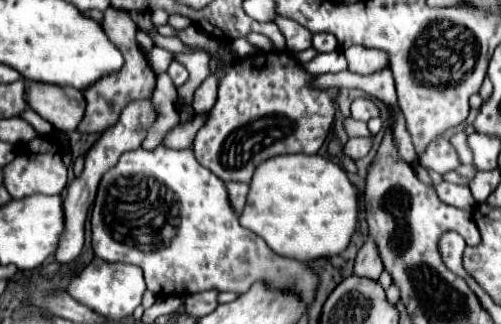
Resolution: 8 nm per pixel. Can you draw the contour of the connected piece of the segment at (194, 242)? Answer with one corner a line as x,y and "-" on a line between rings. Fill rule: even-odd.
160,146
154,150
138,148
122,154
118,164
102,176
98,186
92,208
92,248
94,254
106,262
128,262
140,266
144,270
148,290
156,296
168,292
196,294
210,288
218,288
220,292
244,294
256,280
264,280
272,288
298,292
310,304
318,286
318,276
304,262
278,256
260,236
240,226
238,216
228,204
228,192
224,182
196,162
192,148
172,150
-
166,226
172,226
174,234
164,248

